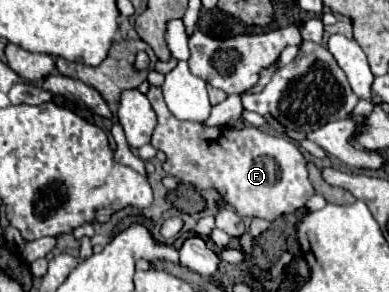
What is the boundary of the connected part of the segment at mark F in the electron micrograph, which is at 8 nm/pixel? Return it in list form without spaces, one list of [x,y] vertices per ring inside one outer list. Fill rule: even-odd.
[[[150,88],[148,100],[156,112],[158,124],[152,134],[152,146],[166,154],[164,170],[176,176],[180,182],[194,184],[198,190],[214,188],[226,192],[226,202],[242,218],[264,218],[274,222],[284,214],[292,214],[306,206],[306,200],[314,196],[312,182],[308,178],[306,158],[296,142],[286,136],[272,136],[254,126],[242,130],[234,128],[208,128],[204,124],[182,122],[168,112],[160,88]]]

